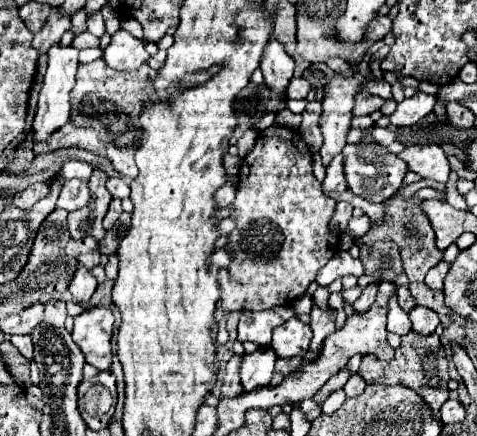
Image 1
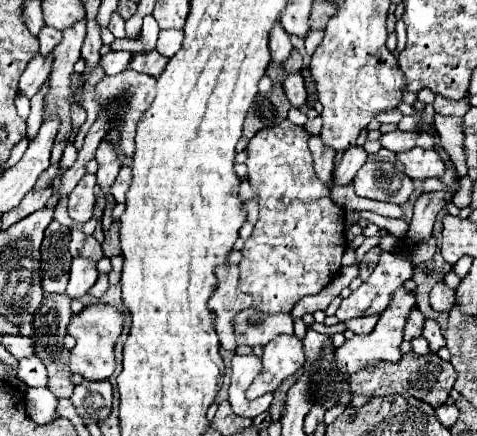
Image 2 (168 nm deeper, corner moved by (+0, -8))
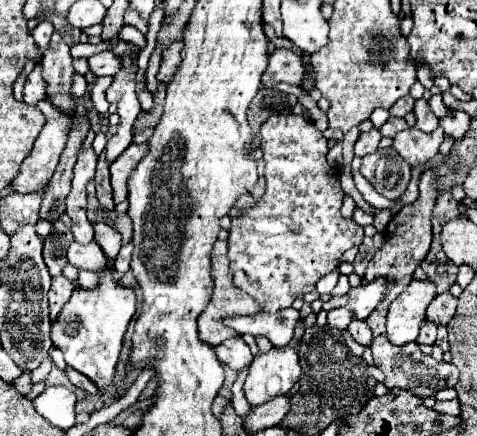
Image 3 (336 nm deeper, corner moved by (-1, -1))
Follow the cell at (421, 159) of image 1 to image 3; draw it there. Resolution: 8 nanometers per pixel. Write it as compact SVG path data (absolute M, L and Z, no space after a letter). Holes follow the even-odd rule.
M415 127L399 131L393 137L393 149L413 167L419 163L427 163L439 153L439 145L443 143L443 129L437 127L433 133L423 133Z

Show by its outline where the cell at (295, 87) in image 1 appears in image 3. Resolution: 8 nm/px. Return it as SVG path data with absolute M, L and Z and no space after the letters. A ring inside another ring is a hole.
M275 49L269 55L269 65L263 73L263 87L271 87L271 83L291 83L301 85L303 81L303 63L301 57L291 49Z

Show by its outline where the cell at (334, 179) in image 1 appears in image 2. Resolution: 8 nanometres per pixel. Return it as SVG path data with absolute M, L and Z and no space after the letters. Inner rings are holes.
M360 146L348 148L344 152L342 160L338 162L338 166L334 168L334 174L332 174L334 184L336 186L348 186L348 184L352 184L356 172L362 168L362 164L366 162L366 158L368 158L368 154L364 152L364 148L360 148Z

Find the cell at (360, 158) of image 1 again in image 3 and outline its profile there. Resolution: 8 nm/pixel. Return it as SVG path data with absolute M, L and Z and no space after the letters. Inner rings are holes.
M393 147L377 149L363 157L361 175L387 199L397 199L411 179L411 167L395 153Z

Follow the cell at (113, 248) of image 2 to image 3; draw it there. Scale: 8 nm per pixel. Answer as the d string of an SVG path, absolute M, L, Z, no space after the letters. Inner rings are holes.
M119 213L119 215L115 217L115 229L121 233L123 243L129 243L129 241L131 241L133 229L131 229L131 219L129 219L127 213Z

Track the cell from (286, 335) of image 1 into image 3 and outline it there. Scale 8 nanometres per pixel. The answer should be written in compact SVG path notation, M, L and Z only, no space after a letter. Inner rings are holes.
M273 347L269 353L259 353L247 373L243 391L251 407L259 407L277 395L285 395L299 381L301 365L293 349Z

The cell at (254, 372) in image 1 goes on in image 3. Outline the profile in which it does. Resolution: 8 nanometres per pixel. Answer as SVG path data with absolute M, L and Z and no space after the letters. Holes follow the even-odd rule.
M241 335L231 337L231 339L223 341L221 345L217 345L215 353L217 353L219 361L223 365L231 367L233 371L241 371L241 369L249 367L253 361L253 355L251 355L251 351L249 351L249 347Z

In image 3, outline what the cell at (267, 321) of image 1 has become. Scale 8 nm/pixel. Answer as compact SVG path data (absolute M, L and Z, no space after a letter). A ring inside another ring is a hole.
M293 307L281 309L277 313L257 313L247 317L227 317L225 325L233 327L239 335L265 335L275 347L285 347L293 339L293 329L299 321L299 311Z

